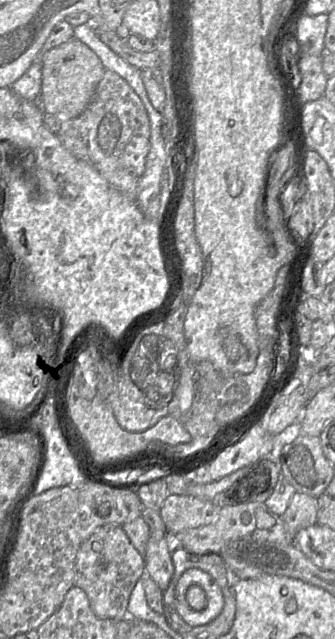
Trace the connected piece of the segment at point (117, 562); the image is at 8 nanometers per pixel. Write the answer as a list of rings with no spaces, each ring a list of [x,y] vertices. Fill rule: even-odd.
[[[106,524],[81,544],[76,556],[74,586],[87,594],[98,618],[119,622],[127,618],[130,595],[144,573],[144,557],[132,545],[122,526]]]

